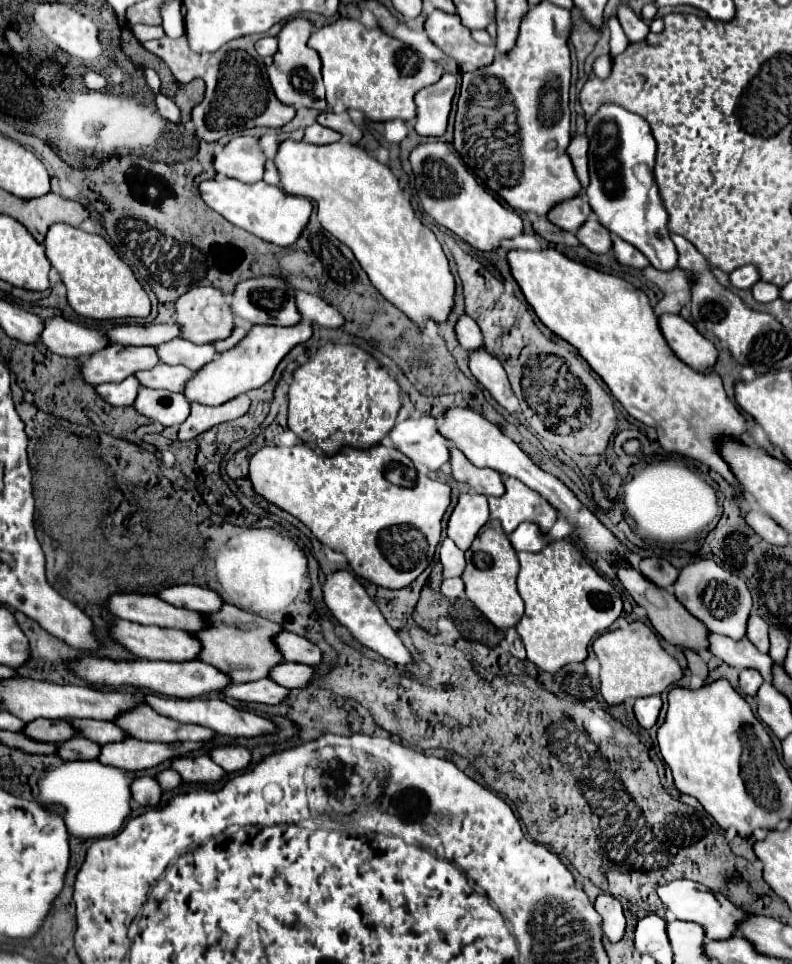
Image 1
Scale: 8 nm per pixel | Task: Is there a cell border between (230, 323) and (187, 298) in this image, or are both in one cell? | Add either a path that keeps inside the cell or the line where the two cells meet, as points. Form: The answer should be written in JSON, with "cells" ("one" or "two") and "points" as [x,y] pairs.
{"cells":"one","points":[[199,322],[185,308]]}

